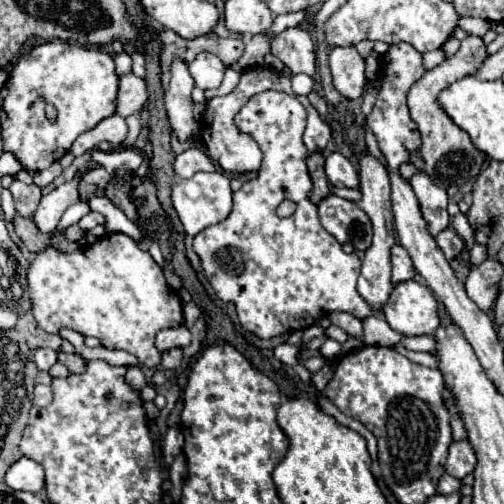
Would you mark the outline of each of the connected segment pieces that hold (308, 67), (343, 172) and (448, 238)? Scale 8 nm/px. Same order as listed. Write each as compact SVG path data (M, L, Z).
M302 26L286 28L284 32L276 34L272 40L272 54L280 58L292 70L292 74L316 74L314 40Z
M338 152L328 154L326 158L326 176L330 180L330 184L334 184L336 188L360 188L360 178L354 170L354 166L350 164L348 158L344 158Z
M446 228L442 234L438 234L436 242L438 242L438 246L442 248L442 252L444 252L444 256L446 256L448 262L450 262L450 260L456 260L456 258L462 256L464 240L456 234L454 228Z

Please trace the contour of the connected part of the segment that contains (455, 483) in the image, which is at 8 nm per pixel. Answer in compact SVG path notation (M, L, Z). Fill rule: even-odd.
M442 474L440 482L438 482L438 492L440 494L452 494L452 492L458 492L462 488L462 482L450 474Z

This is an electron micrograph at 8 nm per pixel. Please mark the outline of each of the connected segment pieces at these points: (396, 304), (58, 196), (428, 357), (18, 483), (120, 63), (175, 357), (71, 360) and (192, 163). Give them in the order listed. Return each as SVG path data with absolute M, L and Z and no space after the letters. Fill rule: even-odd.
M406 280L394 286L394 292L384 306L384 318L404 336L434 334L440 326L440 306L428 286Z
M76 176L42 198L38 210L34 212L34 222L42 232L52 232L60 222L64 210L78 202L78 182L80 178Z
M397 345L393 347L398 353L410 358L412 362L418 362L422 366L430 366L430 368L438 368L438 358L434 358L432 354L426 354L426 352L415 352L406 350L403 346Z
M24 456L14 462L12 468L6 472L6 484L12 490L40 492L44 488L44 470L38 462Z
M120 52L120 54L116 54L116 56L114 56L114 62L116 62L116 70L118 70L120 76L132 72L132 58L130 58L128 52Z
M174 348L174 350L166 350L166 354L162 354L162 366L168 370L178 368L182 362L182 350Z
M60 352L58 354L58 360L70 370L70 372L76 372L76 374L80 374L84 368L86 368L86 362L84 362L84 358L80 358L78 354L68 354L68 352Z
M196 146L188 148L186 152L176 156L174 170L180 178L190 178L196 172L216 172L214 162L208 158L208 154Z

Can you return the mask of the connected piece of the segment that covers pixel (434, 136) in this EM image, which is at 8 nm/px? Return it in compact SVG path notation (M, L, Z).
M468 36L466 40L462 40L462 46L454 56L446 58L440 66L428 70L408 92L410 116L418 124L418 130L422 134L420 156L424 160L424 168L426 168L430 180L436 186L442 186L444 190L452 184L462 186L470 178L476 178L482 170L482 164L484 164L486 156L472 144L470 136L460 126L456 126L452 122L452 118L444 112L444 108L438 102L438 94L442 90L446 90L450 84L454 84L456 80L476 74L486 58L488 58L488 52L486 52L486 44L482 42L482 38Z

